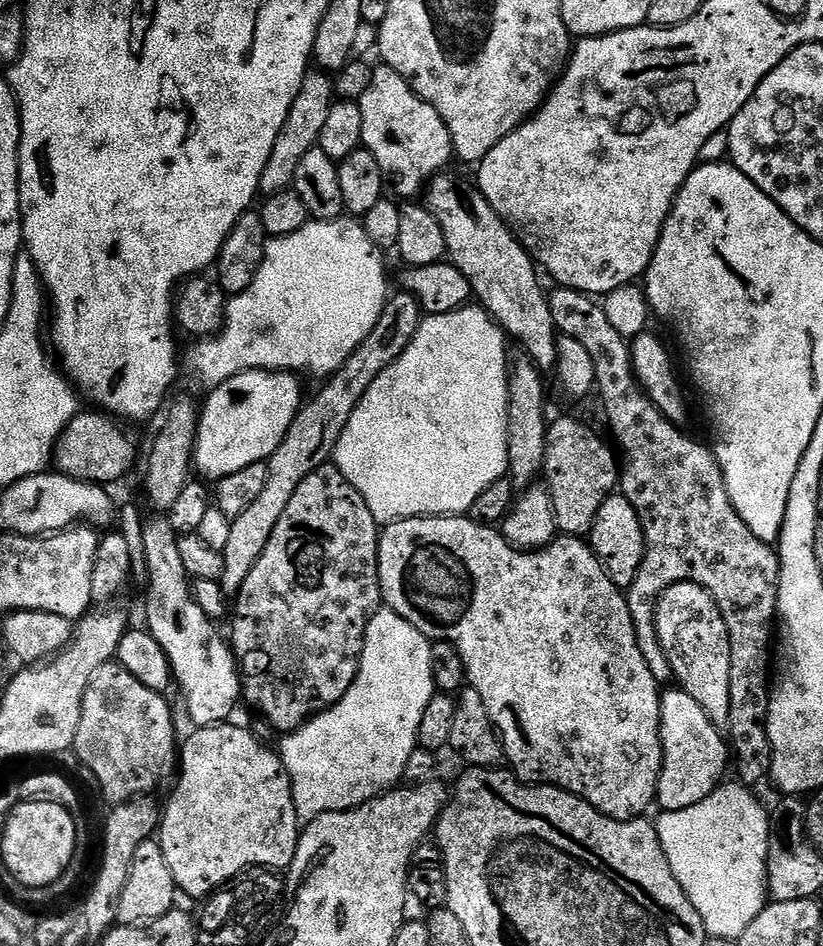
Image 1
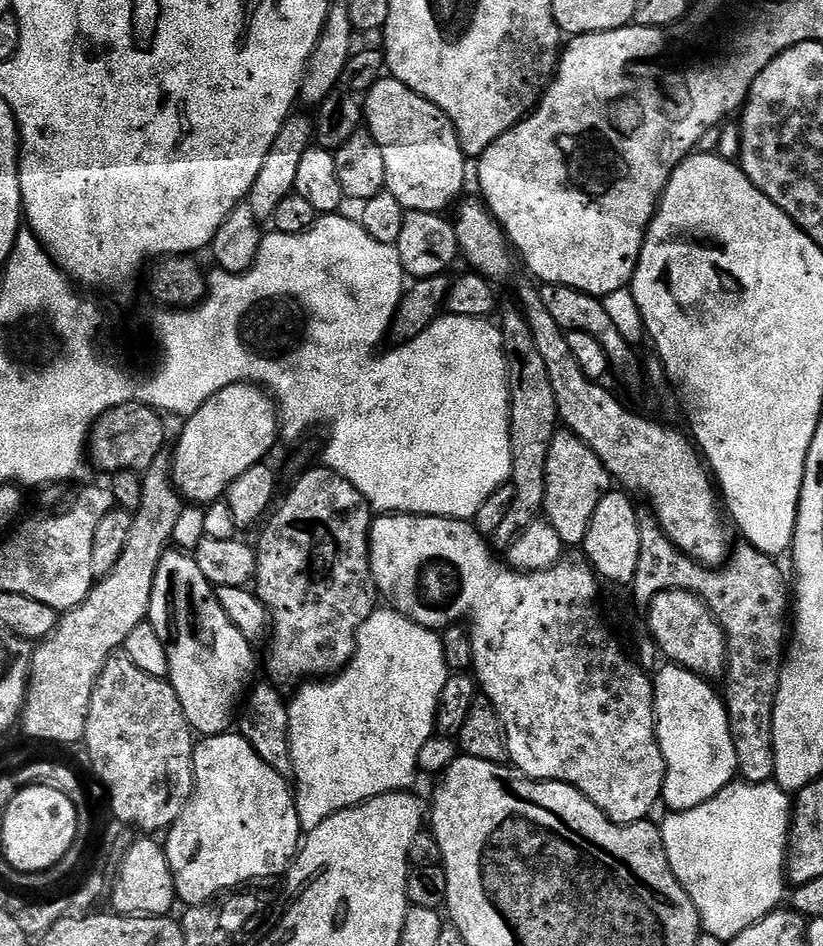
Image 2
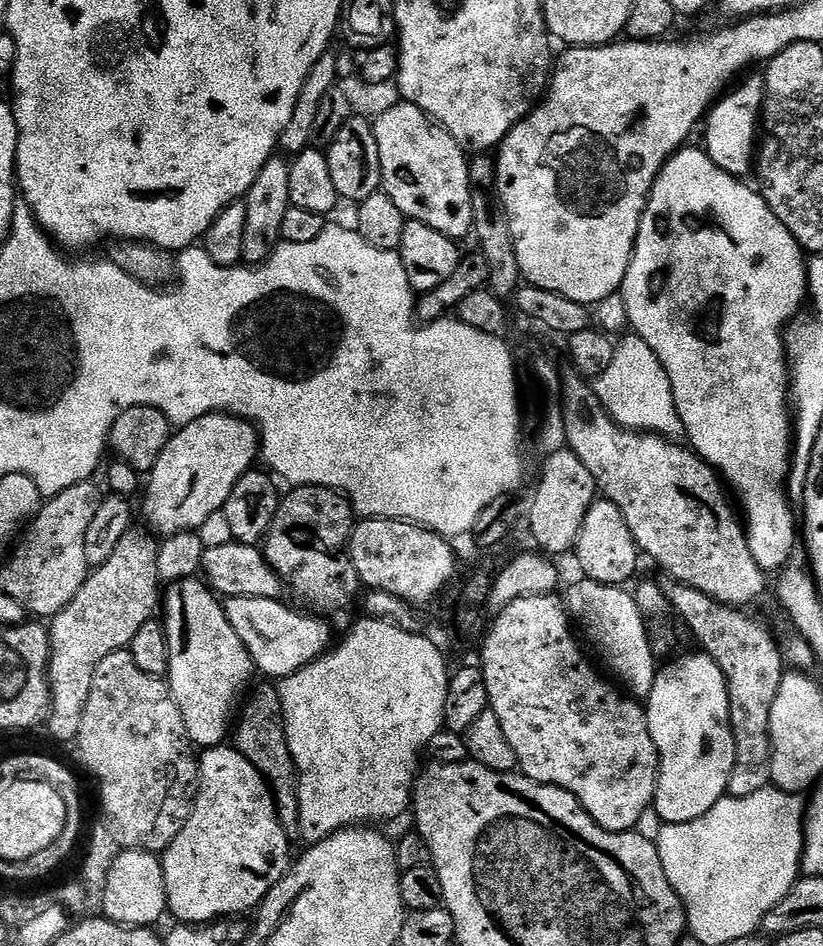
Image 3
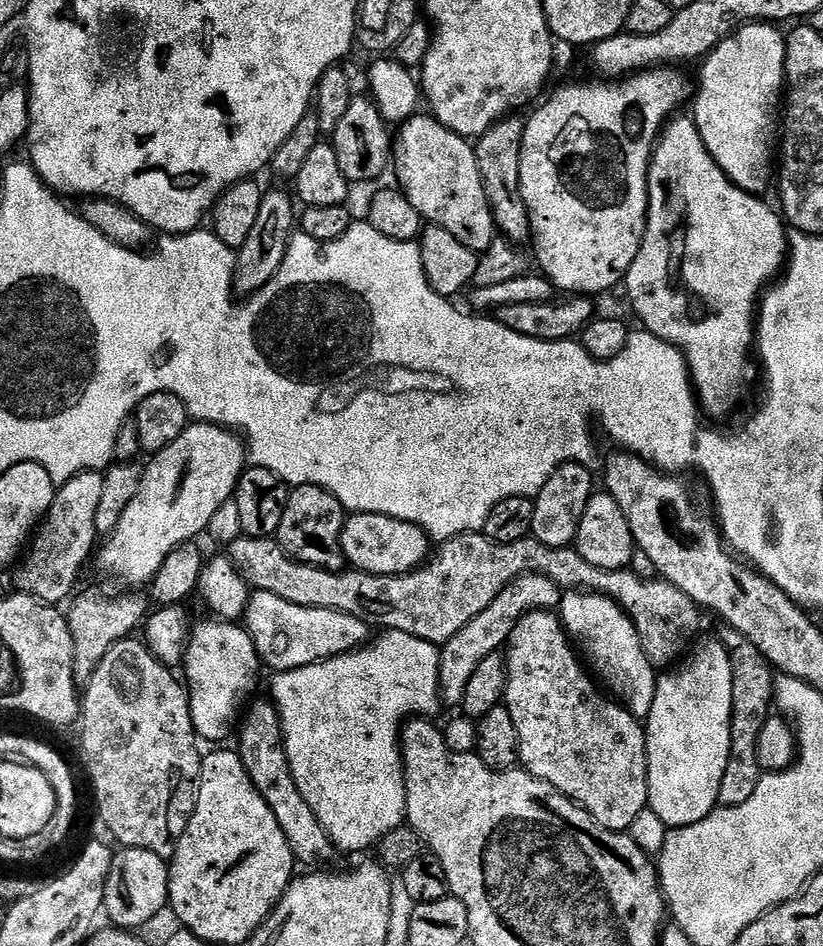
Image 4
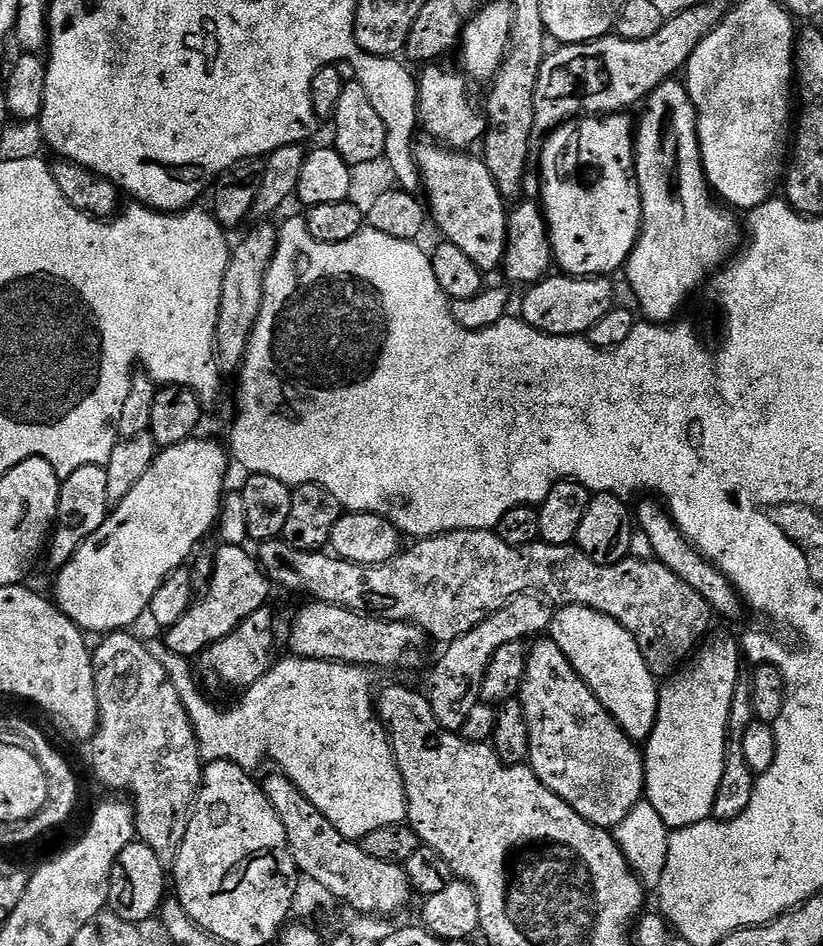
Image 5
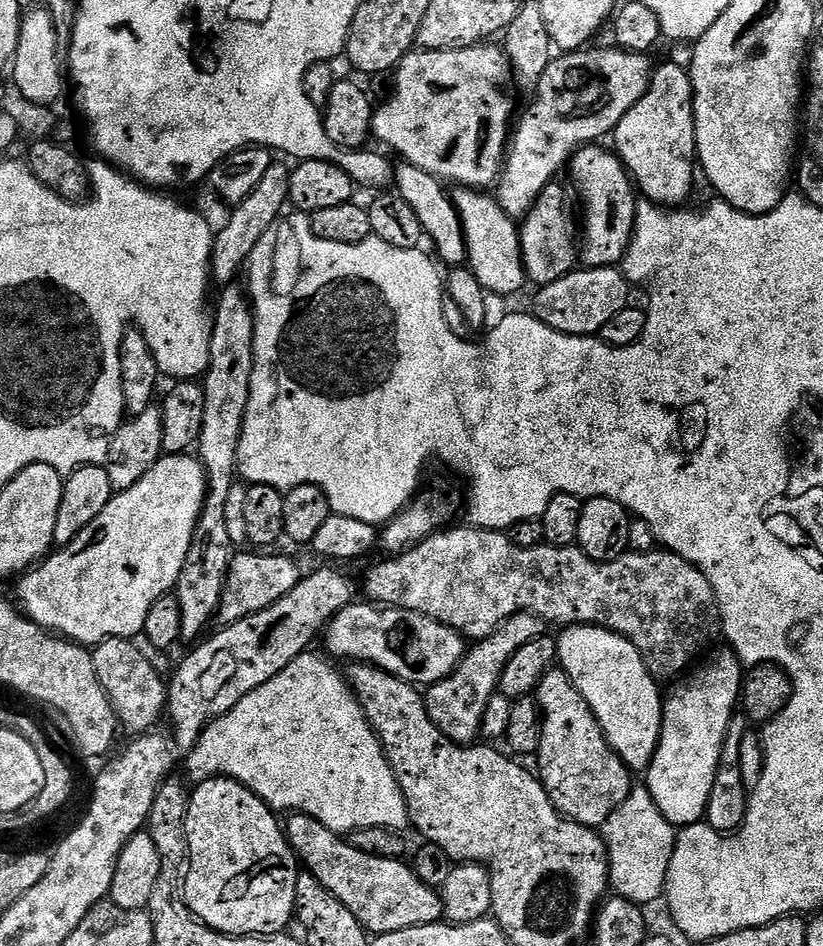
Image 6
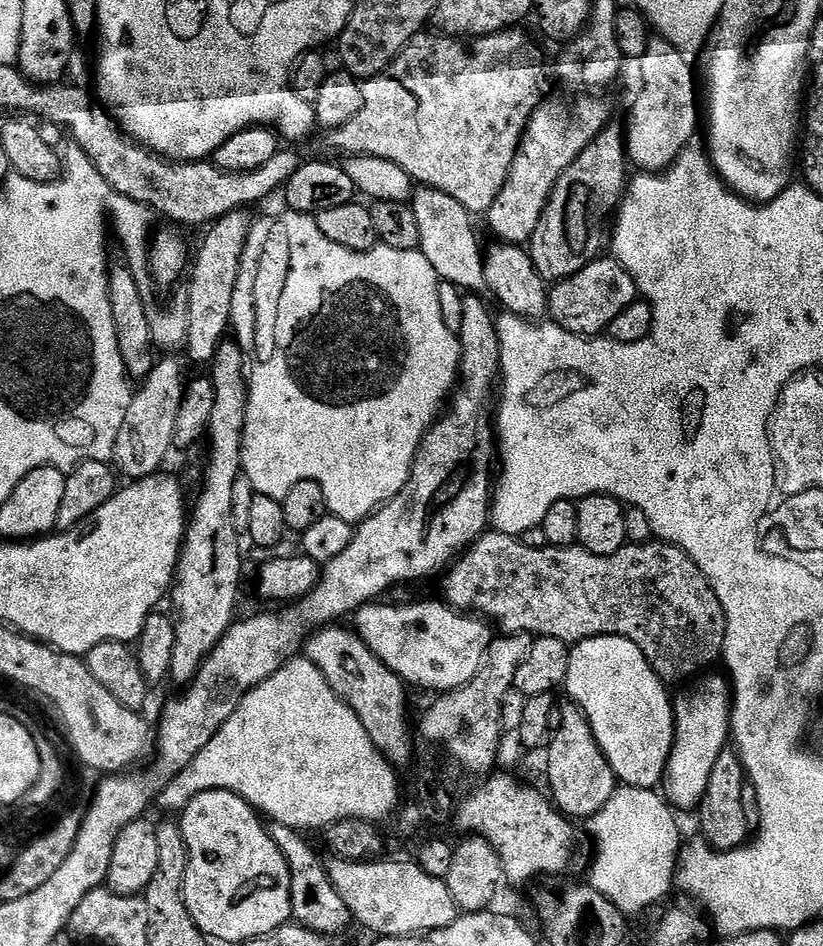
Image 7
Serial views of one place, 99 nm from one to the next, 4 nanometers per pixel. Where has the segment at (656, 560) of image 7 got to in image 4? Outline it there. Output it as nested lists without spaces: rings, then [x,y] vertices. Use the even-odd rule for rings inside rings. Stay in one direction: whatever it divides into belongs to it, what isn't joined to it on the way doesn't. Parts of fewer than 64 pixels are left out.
[[[465,532],[463,536],[455,536],[449,540],[443,541],[439,545],[440,548],[435,549],[434,554],[429,555],[428,559],[412,572],[407,572],[401,576],[383,576],[382,574],[370,574],[369,572],[357,572],[355,570],[341,570],[339,572],[331,572],[328,568],[319,568],[313,564],[300,564],[294,557],[288,556],[286,550],[279,542],[272,538],[254,538],[253,536],[245,536],[241,534],[234,543],[227,545],[226,554],[234,562],[234,566],[238,570],[238,574],[242,574],[242,578],[248,583],[249,589],[257,592],[269,592],[270,594],[278,594],[278,598],[286,598],[286,602],[294,602],[294,606],[306,606],[307,608],[321,608],[322,610],[338,610],[342,614],[350,614],[359,620],[365,620],[370,626],[377,624],[377,629],[380,630],[402,630],[402,634],[414,634],[414,638],[422,638],[426,642],[437,646],[443,646],[447,640],[454,638],[454,634],[458,634],[458,630],[462,630],[462,626],[466,626],[466,622],[470,622],[474,618],[478,618],[478,614],[482,614],[482,610],[486,610],[486,606],[490,606],[490,602],[494,602],[494,598],[498,598],[498,594],[502,594],[502,590],[508,584],[513,584],[518,577],[525,574],[535,574],[537,576],[545,576],[550,578],[562,590],[583,590],[586,592],[595,592],[602,596],[610,597],[615,604],[634,622],[634,626],[638,630],[638,638],[642,642],[642,650],[646,654],[646,658],[652,663],[653,668],[657,670],[667,670],[677,663],[691,649],[694,641],[697,639],[698,633],[696,631],[700,628],[701,609],[697,607],[696,603],[687,596],[682,594],[682,590],[678,590],[678,586],[669,584],[663,578],[644,579],[638,573],[619,568],[618,570],[598,570],[598,566],[590,566],[590,562],[586,562],[586,558],[582,558],[582,554],[576,552],[575,547],[569,546],[567,548],[551,548],[542,542],[531,538],[523,540],[515,540],[509,544],[498,544],[494,540],[488,539],[487,536],[480,532]]]

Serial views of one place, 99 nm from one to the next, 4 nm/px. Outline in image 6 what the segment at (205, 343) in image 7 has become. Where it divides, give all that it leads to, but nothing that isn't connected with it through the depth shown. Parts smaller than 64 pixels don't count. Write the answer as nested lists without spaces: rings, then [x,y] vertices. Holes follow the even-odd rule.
[[[274,162],[270,166],[270,170],[266,170],[262,182],[258,182],[258,186],[254,186],[250,198],[246,198],[229,211],[232,213],[229,214],[224,229],[221,232],[219,229],[212,241],[210,276],[215,283],[217,280],[217,285],[231,284],[237,279],[236,275],[239,272],[241,275],[245,271],[254,246],[258,246],[258,242],[265,239],[275,229],[281,217],[285,215],[284,204],[286,208],[289,203],[288,191],[290,190],[291,177],[289,165]]]

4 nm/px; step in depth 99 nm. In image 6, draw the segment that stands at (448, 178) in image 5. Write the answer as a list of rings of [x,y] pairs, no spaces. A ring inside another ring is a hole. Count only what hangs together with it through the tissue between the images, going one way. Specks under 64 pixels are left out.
[[[457,187],[451,193],[451,200],[461,218],[467,248],[467,267],[472,269],[485,292],[493,297],[514,295],[523,284],[526,284],[517,221],[508,216],[506,210],[502,210],[495,195],[485,194],[475,188]]]

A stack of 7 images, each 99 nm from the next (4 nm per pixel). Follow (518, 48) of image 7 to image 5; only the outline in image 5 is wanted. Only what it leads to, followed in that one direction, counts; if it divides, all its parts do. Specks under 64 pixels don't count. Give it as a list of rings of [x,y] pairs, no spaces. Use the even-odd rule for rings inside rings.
[[[428,66],[419,73],[420,116],[422,128],[429,132],[433,141],[439,142],[453,150],[472,150],[481,143],[488,130],[488,121],[483,115],[476,113],[476,104],[468,93],[469,81],[463,75],[455,76],[452,72],[440,68],[444,66]]]

